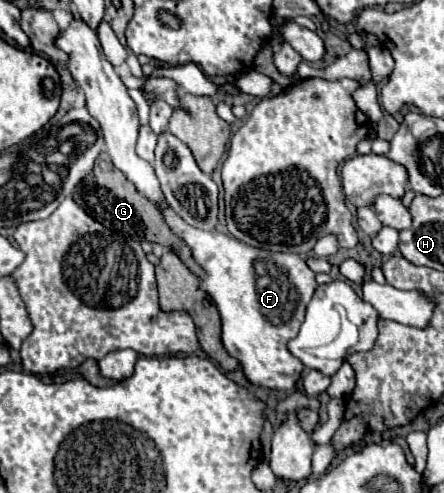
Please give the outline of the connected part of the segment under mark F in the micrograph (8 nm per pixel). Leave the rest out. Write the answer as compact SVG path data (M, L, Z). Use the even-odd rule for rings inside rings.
M167 207L163 215L173 233L185 239L195 261L207 273L201 281L201 289L205 289L217 303L227 353L241 363L245 377L253 385L279 391L293 389L305 365L289 353L287 341L299 333L305 309L317 289L315 273L299 255L263 251L223 233L195 229L175 215L171 207Z

